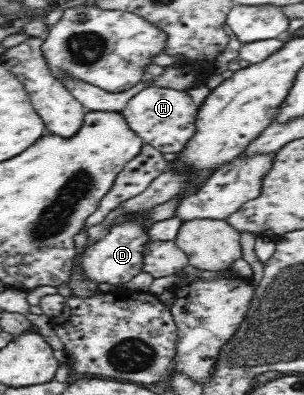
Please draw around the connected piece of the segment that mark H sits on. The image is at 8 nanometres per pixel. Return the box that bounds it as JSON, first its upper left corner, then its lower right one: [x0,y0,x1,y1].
[121,85,199,153]

